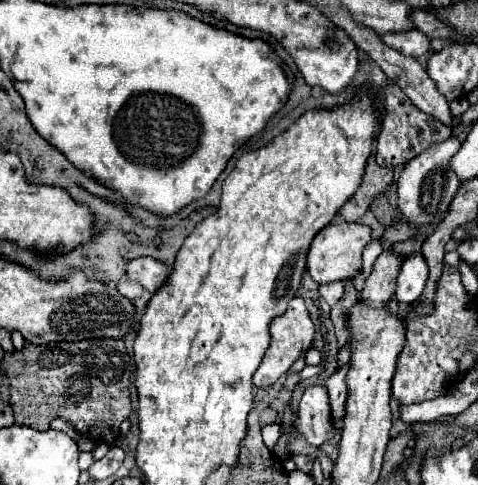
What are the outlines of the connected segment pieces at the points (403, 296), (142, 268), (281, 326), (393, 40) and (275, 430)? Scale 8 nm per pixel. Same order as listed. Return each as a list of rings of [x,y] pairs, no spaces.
[[[422,254],[410,256],[396,278],[396,298],[402,304],[412,304],[414,300],[420,298],[424,286],[428,280],[428,266]]]
[[[136,258],[126,264],[126,276],[130,280],[138,280],[152,294],[162,288],[162,282],[168,280],[168,274],[168,266],[156,258]]]
[[[292,298],[286,312],[270,322],[270,346],[262,358],[262,364],[252,376],[252,382],[256,388],[272,386],[282,374],[288,372],[288,368],[302,356],[302,352],[314,342],[314,324],[310,320],[310,314],[306,310],[306,304],[302,298]]]
[[[408,30],[408,32],[400,32],[400,34],[386,34],[386,36],[382,36],[382,40],[386,44],[390,44],[392,48],[400,50],[404,56],[412,56],[412,58],[420,58],[422,54],[426,54],[430,50],[430,38],[426,38],[418,30]]]
[[[279,424],[267,425],[262,429],[262,437],[265,445],[274,453],[275,446],[281,436],[281,429]]]

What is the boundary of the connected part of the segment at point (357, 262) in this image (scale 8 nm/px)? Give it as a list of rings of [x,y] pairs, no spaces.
[[[332,222],[322,228],[310,244],[308,252],[308,272],[318,284],[328,284],[336,280],[352,280],[362,272],[362,250],[370,244],[372,230],[364,224]]]

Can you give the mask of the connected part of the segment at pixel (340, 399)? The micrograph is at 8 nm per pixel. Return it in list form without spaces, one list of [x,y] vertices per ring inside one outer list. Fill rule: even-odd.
[[[344,364],[326,382],[326,388],[328,388],[328,394],[330,394],[330,404],[332,404],[332,416],[334,416],[334,420],[342,420],[344,418],[344,412],[346,412],[346,368],[350,368],[350,364]]]

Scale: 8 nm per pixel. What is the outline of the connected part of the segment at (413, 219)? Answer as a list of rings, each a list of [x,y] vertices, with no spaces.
[[[450,136],[448,140],[430,146],[426,152],[420,152],[416,158],[412,158],[404,166],[404,170],[398,178],[398,208],[402,212],[402,218],[410,226],[434,224],[434,222],[442,220],[444,214],[448,212],[450,202],[460,186],[456,172],[450,168],[450,158],[456,154],[460,144],[462,142],[456,136]]]

